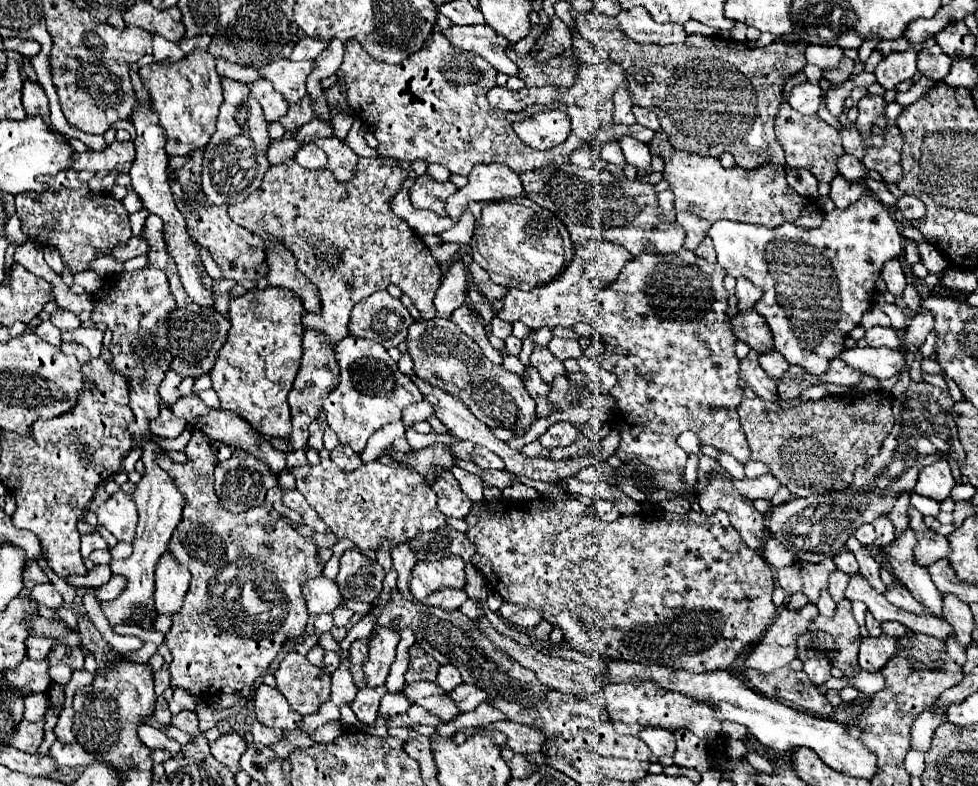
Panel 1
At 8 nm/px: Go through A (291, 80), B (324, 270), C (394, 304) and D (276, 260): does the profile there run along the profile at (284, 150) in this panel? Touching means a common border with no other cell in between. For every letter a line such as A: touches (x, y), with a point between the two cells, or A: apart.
A: apart
B: touches (282, 162)
C: apart
D: apart

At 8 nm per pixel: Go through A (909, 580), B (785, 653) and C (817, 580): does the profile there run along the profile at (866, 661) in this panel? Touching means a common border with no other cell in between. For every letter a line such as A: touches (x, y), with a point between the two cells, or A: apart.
A: apart
B: apart
C: apart

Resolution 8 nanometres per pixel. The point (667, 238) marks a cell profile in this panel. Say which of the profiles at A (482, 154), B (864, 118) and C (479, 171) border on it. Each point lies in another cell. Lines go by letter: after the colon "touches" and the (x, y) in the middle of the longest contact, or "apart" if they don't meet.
A: touches (545, 166)
B: apart
C: touches (522, 184)

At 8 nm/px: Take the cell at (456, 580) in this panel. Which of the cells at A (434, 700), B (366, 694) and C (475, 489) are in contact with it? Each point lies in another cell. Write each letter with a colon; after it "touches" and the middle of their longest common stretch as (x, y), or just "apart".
A: apart
B: apart
C: apart

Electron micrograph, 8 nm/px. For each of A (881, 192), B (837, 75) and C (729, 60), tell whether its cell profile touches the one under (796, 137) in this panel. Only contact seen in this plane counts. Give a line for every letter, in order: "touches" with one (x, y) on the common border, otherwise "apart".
A: apart
B: apart
C: touches (778, 140)

